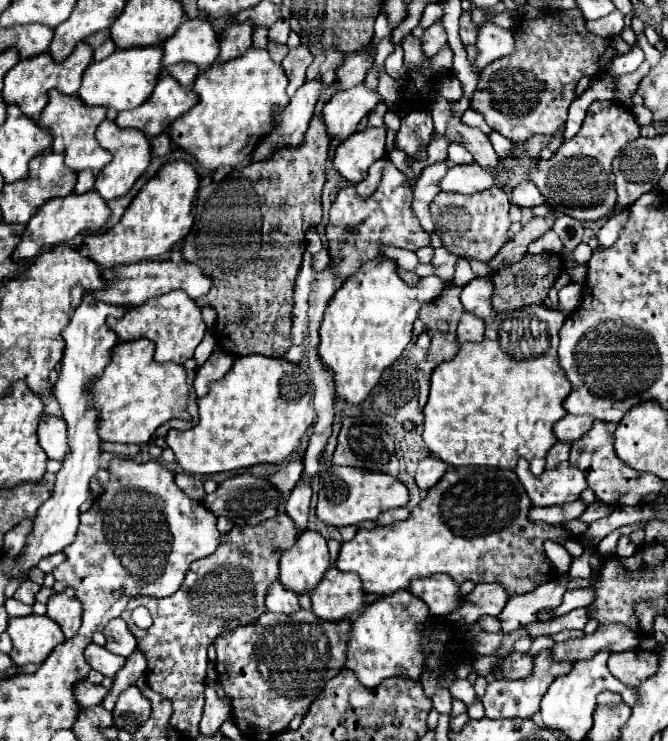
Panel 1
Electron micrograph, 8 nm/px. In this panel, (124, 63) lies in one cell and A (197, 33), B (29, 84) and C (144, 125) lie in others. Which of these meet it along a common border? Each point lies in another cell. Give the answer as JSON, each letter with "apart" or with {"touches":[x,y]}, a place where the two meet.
{"A":{"touches":[161,58]},"B":{"touches":[82,76]},"C":{"touches":[147,99]}}

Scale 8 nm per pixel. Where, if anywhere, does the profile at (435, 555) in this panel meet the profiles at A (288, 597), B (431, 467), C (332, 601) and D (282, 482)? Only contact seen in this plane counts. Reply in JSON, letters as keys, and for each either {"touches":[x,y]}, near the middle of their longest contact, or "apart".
{"A":"apart","B":{"touches":[440,478]},"C":{"touches":[357,576]},"D":"apart"}

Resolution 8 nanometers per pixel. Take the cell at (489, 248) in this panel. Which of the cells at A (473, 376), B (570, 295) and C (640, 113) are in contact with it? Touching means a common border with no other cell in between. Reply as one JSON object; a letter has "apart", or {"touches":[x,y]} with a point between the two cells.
{"A":"apart","B":"apart","C":"apart"}

